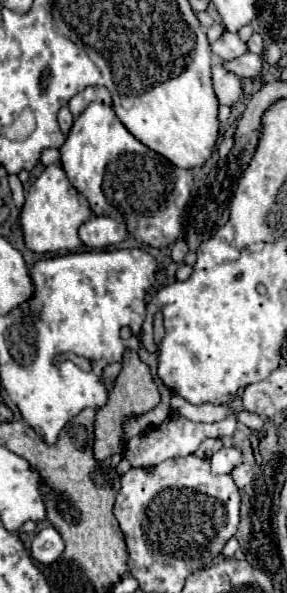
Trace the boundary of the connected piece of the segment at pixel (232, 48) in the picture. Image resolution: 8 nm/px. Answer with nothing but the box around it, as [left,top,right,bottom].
[211,32,247,60]

